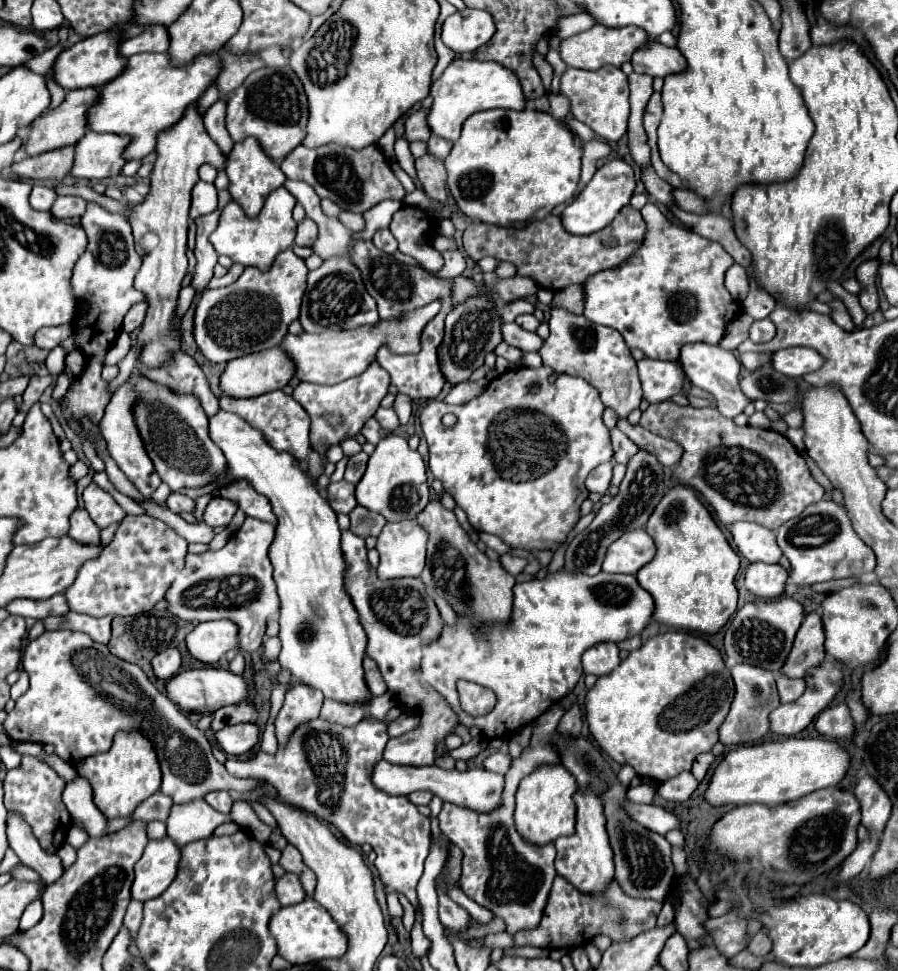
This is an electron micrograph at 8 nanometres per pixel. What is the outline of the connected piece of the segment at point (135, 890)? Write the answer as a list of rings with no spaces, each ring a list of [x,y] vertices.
[[[171,838],[151,840],[145,846],[141,860],[135,864],[135,880],[131,886],[131,898],[147,902],[161,896],[177,874],[179,848]]]

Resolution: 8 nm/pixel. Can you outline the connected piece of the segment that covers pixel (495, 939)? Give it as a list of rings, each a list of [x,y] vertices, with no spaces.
[[[497,934],[497,936],[489,936],[487,938],[487,944],[491,948],[501,948],[501,950],[511,950],[515,948],[515,942],[513,942],[513,936],[511,934]]]

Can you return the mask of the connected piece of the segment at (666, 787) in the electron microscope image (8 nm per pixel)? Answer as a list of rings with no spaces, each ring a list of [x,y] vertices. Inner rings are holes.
[[[685,770],[685,772],[677,774],[677,778],[671,778],[669,782],[663,782],[657,792],[659,792],[665,800],[683,802],[683,800],[687,800],[687,798],[693,794],[695,788],[697,788],[697,780],[693,778],[691,772]]]

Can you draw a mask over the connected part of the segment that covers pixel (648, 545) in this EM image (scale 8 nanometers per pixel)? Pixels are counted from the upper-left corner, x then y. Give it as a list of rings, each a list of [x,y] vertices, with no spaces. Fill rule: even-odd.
[[[643,528],[629,530],[609,546],[603,570],[619,574],[637,574],[647,562],[653,560],[655,550],[657,546],[653,538]]]

